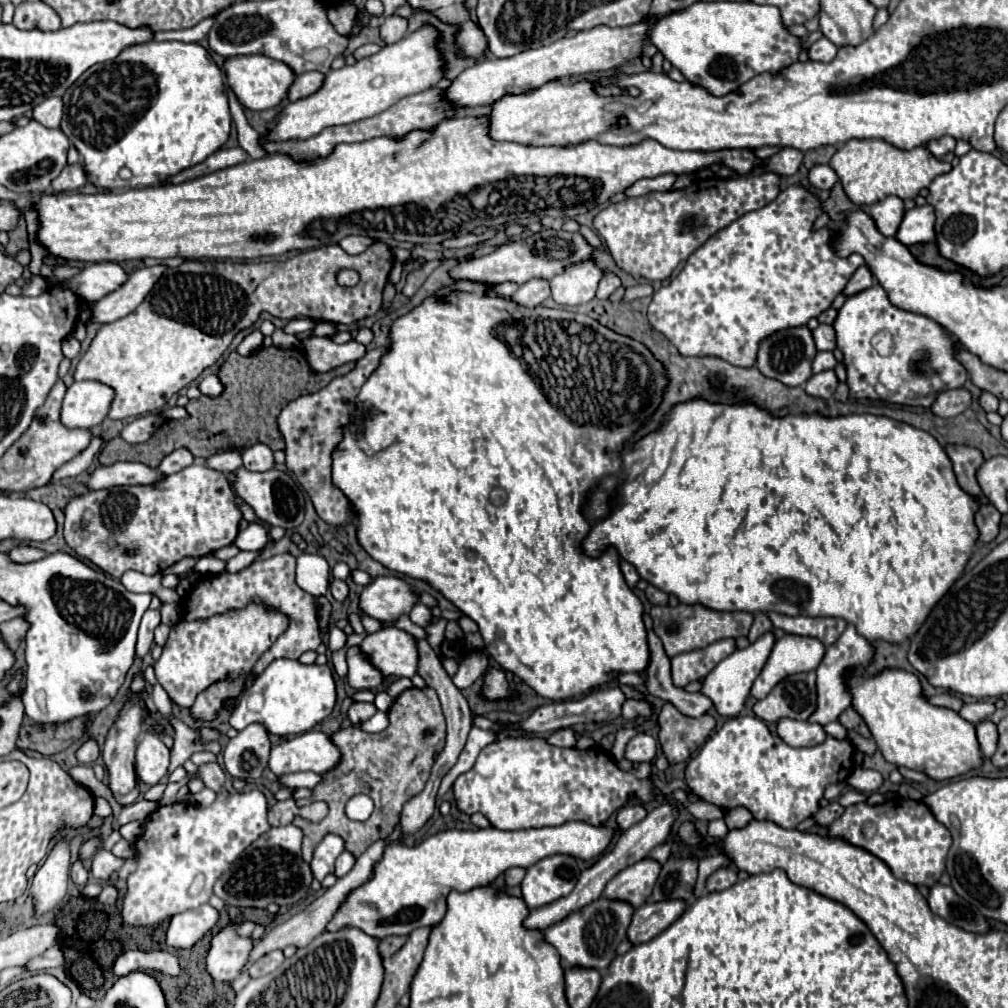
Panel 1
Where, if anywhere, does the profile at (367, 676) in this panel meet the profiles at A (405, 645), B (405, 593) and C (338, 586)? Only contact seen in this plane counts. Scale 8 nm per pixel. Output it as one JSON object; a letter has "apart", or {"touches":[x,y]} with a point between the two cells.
{"A":{"touches":[372,662]},"B":"apart","C":"apart"}

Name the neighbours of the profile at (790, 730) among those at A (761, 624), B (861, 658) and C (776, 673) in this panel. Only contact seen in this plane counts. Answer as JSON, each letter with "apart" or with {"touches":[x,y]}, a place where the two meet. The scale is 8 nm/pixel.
{"A":"apart","B":{"touches":[816,722]},"C":"apart"}

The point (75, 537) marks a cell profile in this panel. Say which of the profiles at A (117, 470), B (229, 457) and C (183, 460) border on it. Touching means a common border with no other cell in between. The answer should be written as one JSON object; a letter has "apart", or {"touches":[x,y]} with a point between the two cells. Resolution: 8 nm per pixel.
{"A":{"touches":[128,484]},"B":{"touches":[215,469]},"C":{"touches":[181,469]}}

